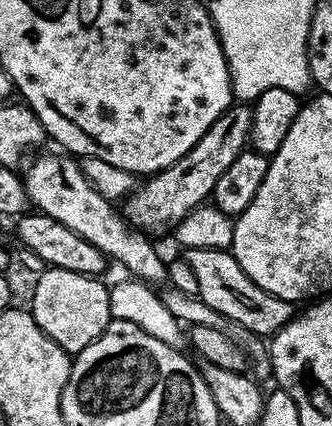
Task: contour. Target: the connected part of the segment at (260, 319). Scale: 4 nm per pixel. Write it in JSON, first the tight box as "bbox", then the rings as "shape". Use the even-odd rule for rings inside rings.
{"bbox":[184,247,296,339],"shape":[[[190,247],[185,250],[184,260],[196,275],[199,299],[208,303],[212,311],[220,311],[228,319],[240,323],[248,331],[266,339],[278,333],[296,316],[295,302],[285,301],[260,287],[236,263],[233,252],[212,247]]]}

